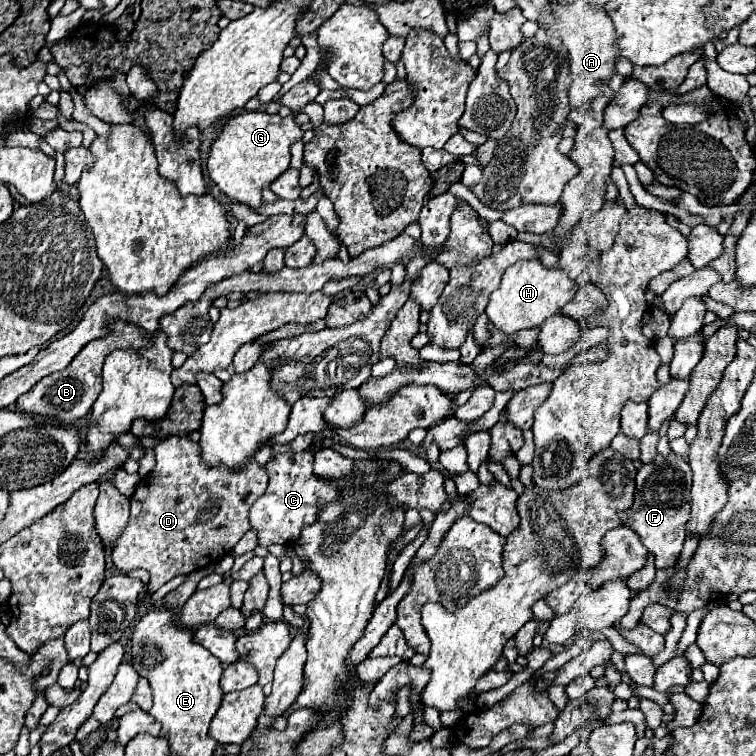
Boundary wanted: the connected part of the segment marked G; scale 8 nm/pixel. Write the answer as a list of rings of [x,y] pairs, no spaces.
[[[321,58],[317,70],[309,78],[305,78],[303,82],[299,82],[297,86],[293,86],[289,92],[285,92],[281,96],[281,104],[289,106],[293,114],[281,118],[279,114],[271,116],[261,110],[255,110],[255,112],[245,110],[237,116],[231,116],[229,122],[223,126],[223,132],[217,136],[217,140],[211,146],[211,154],[207,160],[207,172],[209,172],[211,180],[231,200],[243,202],[251,210],[257,210],[259,206],[263,206],[261,190],[267,188],[271,182],[275,182],[289,168],[291,146],[297,140],[301,140],[301,136],[303,136],[303,130],[295,122],[295,116],[299,114],[299,108],[313,102],[315,96],[321,92],[321,86],[315,80],[315,74],[319,70],[325,70],[325,64],[327,64],[327,60]]]

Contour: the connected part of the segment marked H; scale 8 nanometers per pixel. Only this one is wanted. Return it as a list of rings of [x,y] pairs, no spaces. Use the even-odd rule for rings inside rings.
[[[519,260],[505,270],[501,286],[489,296],[489,306],[485,312],[497,330],[513,336],[519,330],[539,328],[547,318],[559,314],[575,292],[577,282],[573,282],[561,268],[549,270],[539,260]]]

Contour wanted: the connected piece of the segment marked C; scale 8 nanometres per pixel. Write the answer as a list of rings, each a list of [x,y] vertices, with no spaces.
[[[295,452],[295,454],[279,454],[273,456],[265,470],[269,474],[269,486],[259,498],[249,514],[251,528],[257,532],[259,546],[271,544],[297,544],[301,530],[317,522],[319,512],[325,504],[337,502],[341,492],[335,480],[323,480],[313,472],[313,454],[311,452]]]

